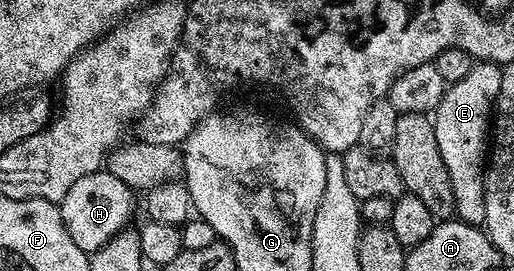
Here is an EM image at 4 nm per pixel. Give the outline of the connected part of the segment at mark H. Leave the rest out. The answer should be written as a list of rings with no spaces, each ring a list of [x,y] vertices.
[[[102,169],[95,173],[87,173],[67,189],[67,197],[60,201],[63,225],[67,225],[67,233],[71,233],[71,241],[79,245],[86,253],[92,253],[107,245],[111,237],[115,237],[120,231],[126,230],[129,218],[133,215],[133,198],[135,192],[128,187],[119,177],[115,177],[108,171]]]

